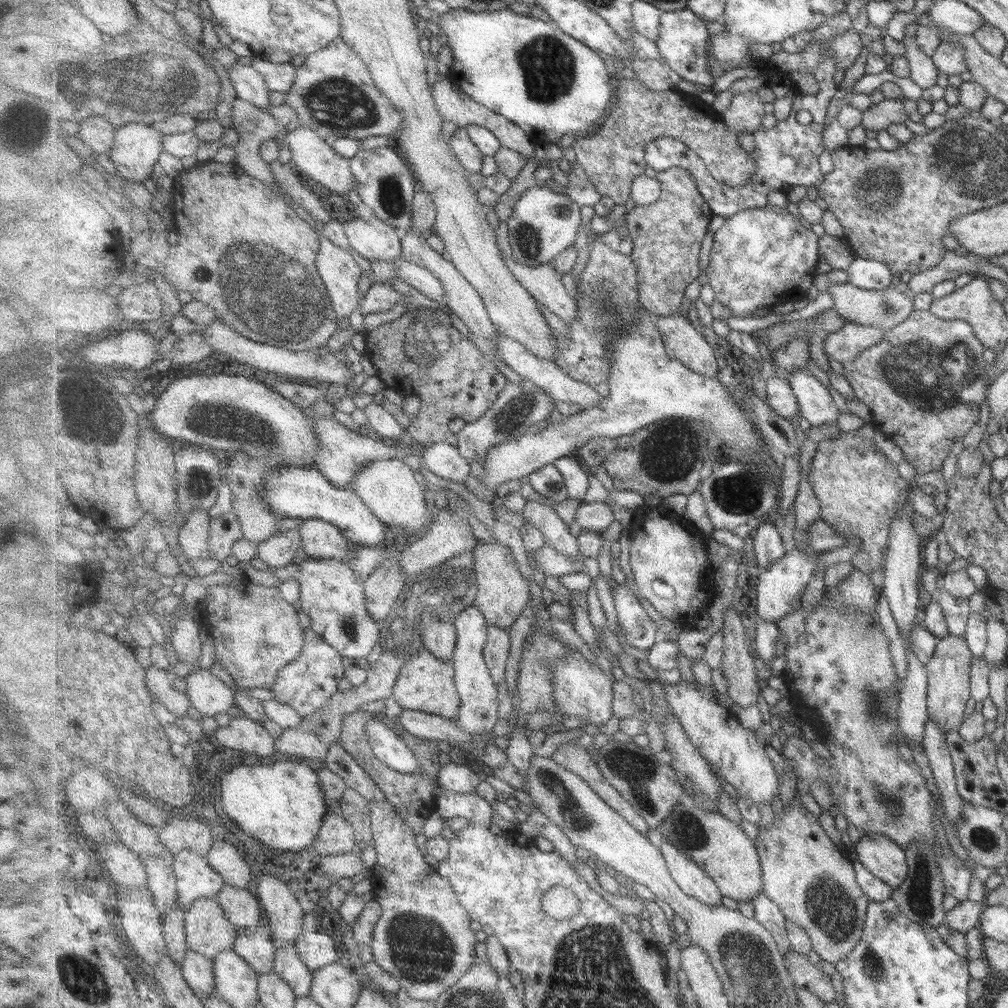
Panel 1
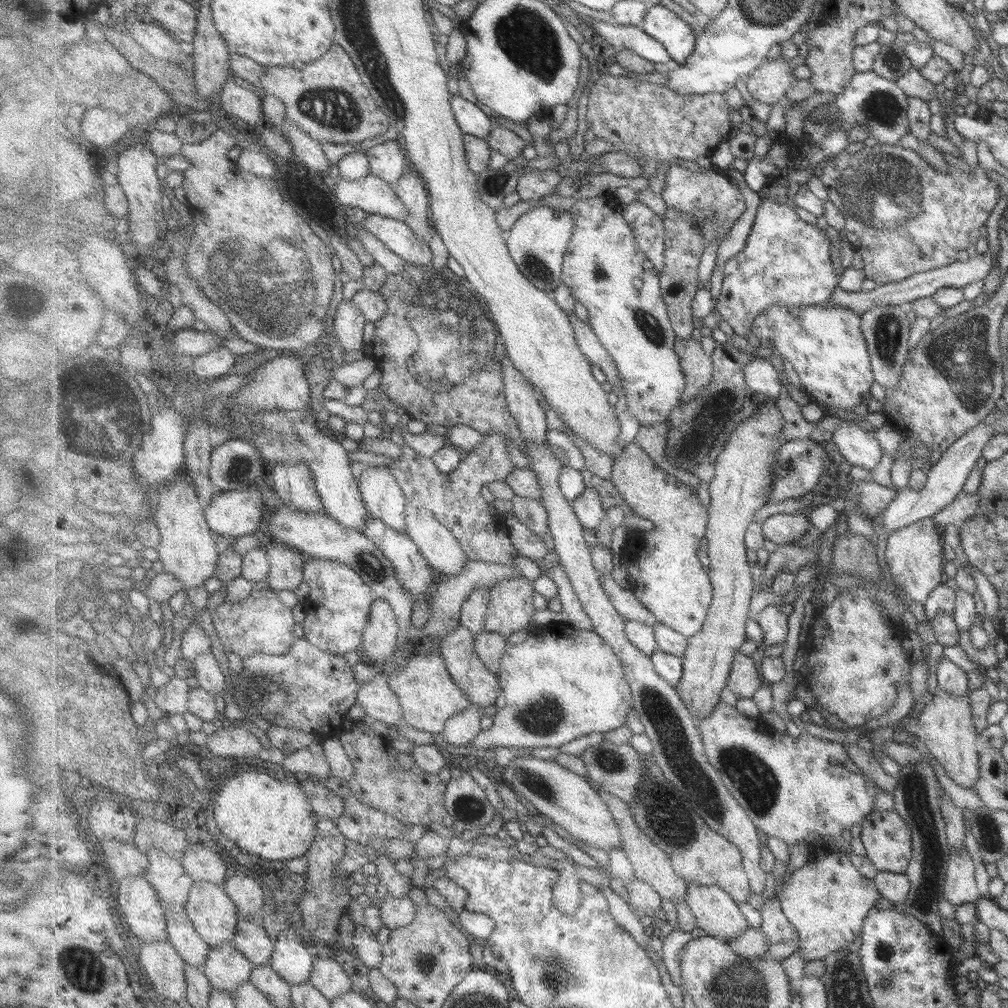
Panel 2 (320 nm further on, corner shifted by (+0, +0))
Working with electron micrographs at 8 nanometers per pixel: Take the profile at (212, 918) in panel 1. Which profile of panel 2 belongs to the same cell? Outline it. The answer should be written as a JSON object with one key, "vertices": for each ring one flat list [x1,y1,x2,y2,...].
{"vertices":[[231,942,210,947,208,961,203,972,212,988,224,990,229,994,250,981,254,964]]}

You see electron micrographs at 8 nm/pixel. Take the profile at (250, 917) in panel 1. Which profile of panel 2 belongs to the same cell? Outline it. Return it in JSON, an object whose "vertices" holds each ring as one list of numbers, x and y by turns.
{"vertices":[[239,917,236,930,236,937,233,944,240,950,253,964,271,964,274,954,274,943,271,942,267,934,266,921,259,920,250,922]]}

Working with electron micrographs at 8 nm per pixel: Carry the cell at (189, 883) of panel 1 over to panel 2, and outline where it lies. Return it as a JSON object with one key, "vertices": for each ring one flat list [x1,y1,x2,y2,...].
{"vertices":[[206,880,195,881,187,901,186,913,201,938,211,947,234,942,240,921,238,908,224,885]]}

